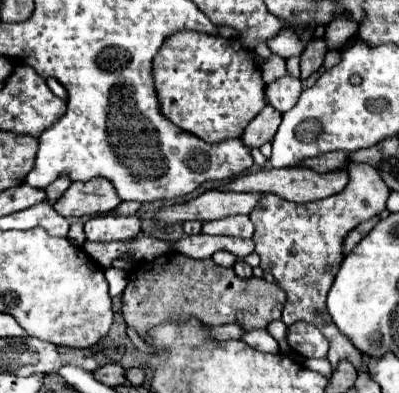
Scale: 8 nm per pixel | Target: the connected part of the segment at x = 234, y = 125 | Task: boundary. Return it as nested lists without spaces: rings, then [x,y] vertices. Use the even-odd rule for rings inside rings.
[[[173,33],[153,61],[153,77],[161,99],[161,111],[183,131],[197,135],[207,143],[229,137],[241,137],[247,123],[265,107],[265,81],[251,61],[251,51],[243,49],[235,39],[211,37],[203,33]]]

